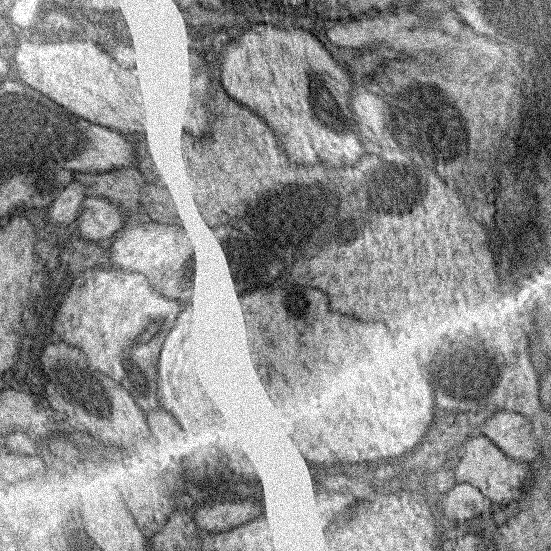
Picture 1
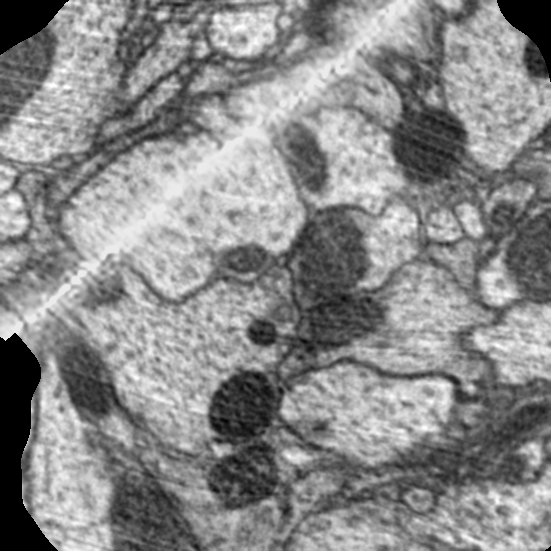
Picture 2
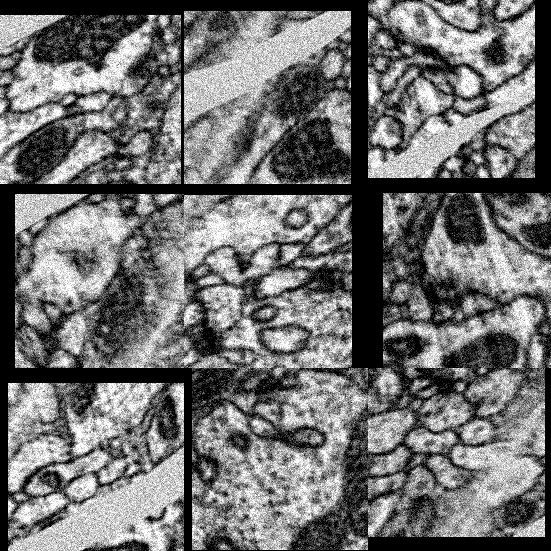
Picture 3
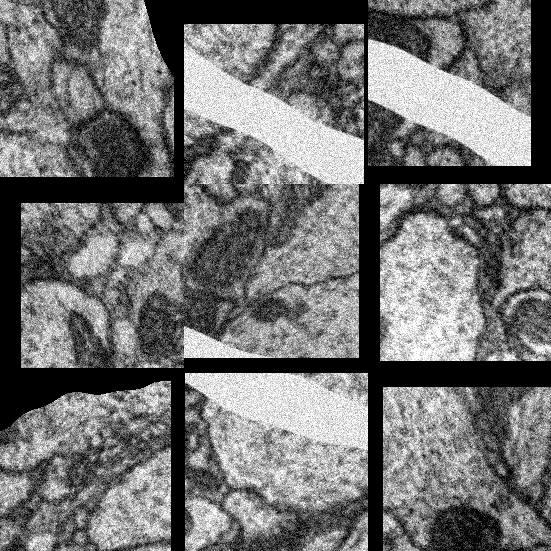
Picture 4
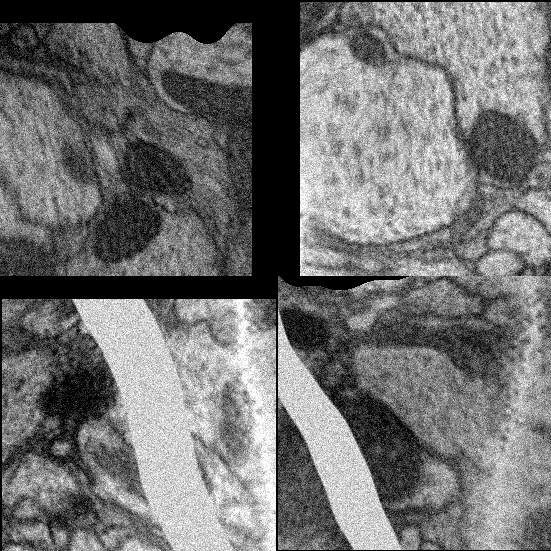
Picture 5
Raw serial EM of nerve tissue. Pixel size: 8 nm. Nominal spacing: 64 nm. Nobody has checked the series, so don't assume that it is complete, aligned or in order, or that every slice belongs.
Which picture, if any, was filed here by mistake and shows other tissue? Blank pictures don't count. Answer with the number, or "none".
3

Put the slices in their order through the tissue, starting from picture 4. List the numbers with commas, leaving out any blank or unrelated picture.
4, 1, 5, 2

